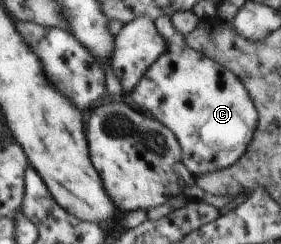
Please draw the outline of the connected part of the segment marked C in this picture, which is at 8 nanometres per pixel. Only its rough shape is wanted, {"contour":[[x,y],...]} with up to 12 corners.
{"contour":[[156,18],[166,52],[131,98],[196,177],[228,169],[256,106],[216,59]]}

